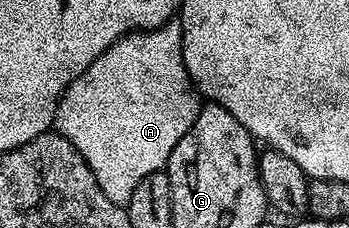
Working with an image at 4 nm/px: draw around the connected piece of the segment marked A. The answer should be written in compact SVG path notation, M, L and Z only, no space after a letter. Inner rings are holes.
M170 21L151 31L134 31L111 44L61 95L57 103L55 130L67 137L87 161L99 181L101 192L113 203L128 204L135 185L147 173L162 170L171 157L171 149L191 129L199 110L199 92L190 79L181 48L180 22Z

